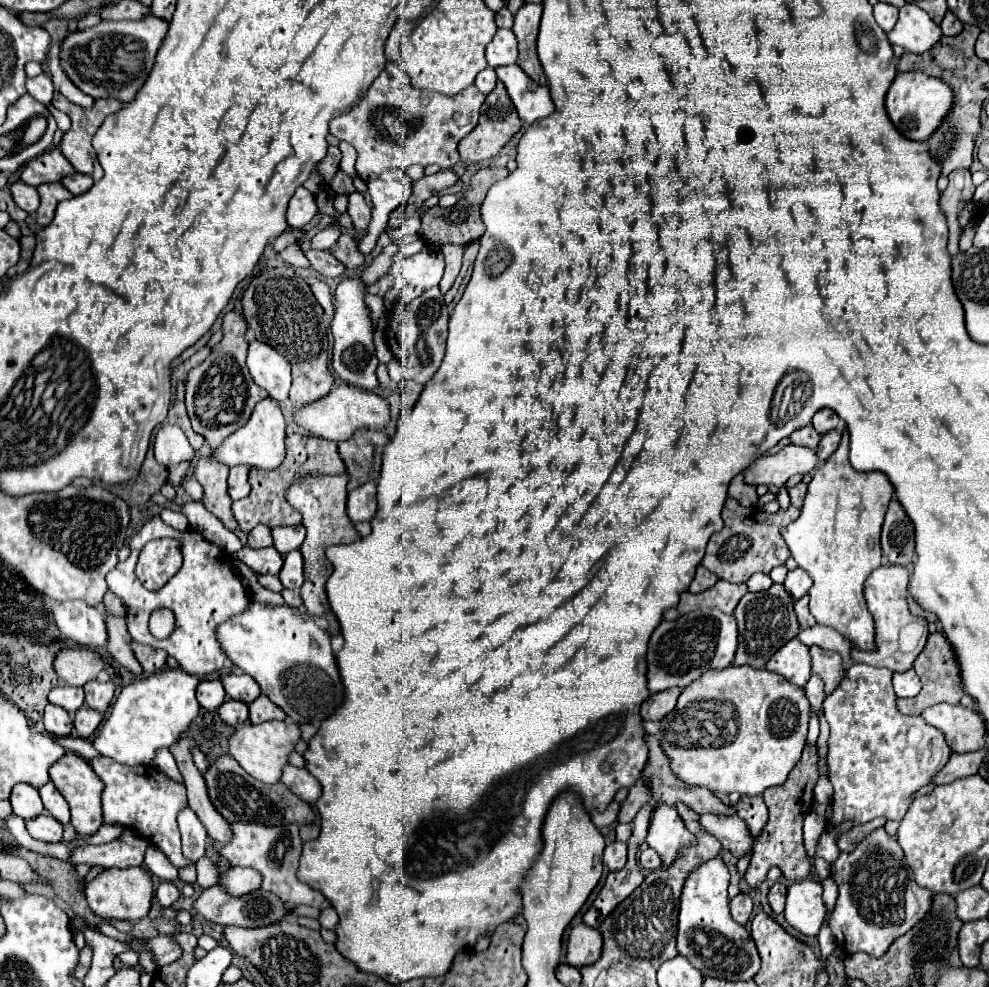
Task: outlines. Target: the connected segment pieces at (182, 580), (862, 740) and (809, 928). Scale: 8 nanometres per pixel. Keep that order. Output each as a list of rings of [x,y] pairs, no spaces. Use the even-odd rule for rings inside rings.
[[[158,516],[152,518],[150,522],[146,522],[142,526],[142,530],[136,536],[132,536],[130,548],[132,548],[130,558],[124,562],[118,562],[118,566],[106,576],[106,582],[108,582],[108,588],[116,596],[120,596],[126,604],[126,622],[128,622],[128,632],[130,632],[132,640],[152,646],[152,648],[166,650],[170,656],[174,656],[178,660],[178,664],[184,672],[196,674],[198,678],[202,678],[204,674],[210,674],[214,670],[220,670],[224,666],[226,654],[216,638],[216,628],[220,626],[220,622],[226,622],[228,618],[244,612],[246,606],[250,606],[248,592],[232,570],[232,558],[224,550],[220,550],[216,544],[202,538],[202,534],[198,534],[196,530],[178,532],[172,526],[164,524]],[[152,538],[178,540],[180,552],[184,558],[184,564],[178,570],[178,574],[162,590],[156,590],[156,592],[142,588],[142,582],[136,578],[135,574],[136,560],[142,550],[142,542],[148,542]],[[156,608],[172,610],[174,618],[176,618],[174,632],[166,640],[154,638],[148,630],[150,614]]]
[[[852,664],[846,672],[844,682],[838,690],[824,700],[824,716],[830,724],[830,740],[828,740],[828,778],[834,784],[832,806],[834,814],[828,818],[826,832],[822,834],[816,856],[826,862],[834,862],[840,854],[836,846],[836,838],[850,830],[856,824],[864,824],[874,820],[876,816],[886,816],[888,820],[902,820],[912,794],[926,786],[934,774],[938,774],[950,758],[950,748],[944,740],[944,734],[926,724],[922,716],[904,716],[896,710],[896,696],[892,688],[892,670],[888,668],[872,668],[866,664]]]
[[[814,880],[794,882],[788,888],[784,916],[790,926],[794,926],[804,936],[818,936],[824,922],[826,906],[822,900],[822,884]]]

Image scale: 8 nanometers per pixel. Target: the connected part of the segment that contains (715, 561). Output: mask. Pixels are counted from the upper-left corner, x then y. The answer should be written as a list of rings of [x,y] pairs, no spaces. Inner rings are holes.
[[[728,498],[722,508],[724,528],[712,534],[700,564],[714,572],[718,578],[732,584],[746,582],[756,572],[768,574],[774,566],[784,564],[790,556],[790,550],[780,536],[780,528],[790,524],[794,518],[798,518],[798,510],[794,506],[790,506],[788,510],[778,510],[776,514],[766,514],[758,508],[744,508],[734,498]]]

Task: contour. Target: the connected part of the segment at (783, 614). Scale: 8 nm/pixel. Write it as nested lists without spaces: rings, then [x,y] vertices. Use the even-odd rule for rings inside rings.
[[[774,584],[766,592],[746,592],[734,612],[738,620],[738,652],[734,658],[736,666],[748,664],[752,668],[764,668],[768,658],[784,646],[784,642],[798,636],[800,626],[794,614],[794,600],[782,584]]]

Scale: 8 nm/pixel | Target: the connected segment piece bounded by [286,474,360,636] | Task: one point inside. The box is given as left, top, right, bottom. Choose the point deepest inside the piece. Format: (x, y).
(321, 500)

